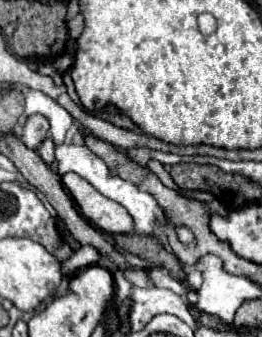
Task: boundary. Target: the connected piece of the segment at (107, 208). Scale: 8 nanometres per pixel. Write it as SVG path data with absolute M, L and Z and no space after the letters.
M65 173L61 183L75 199L79 211L85 219L89 219L97 229L105 233L133 233L133 219L125 215L125 207L103 197L97 189L93 189L85 179L77 173Z

